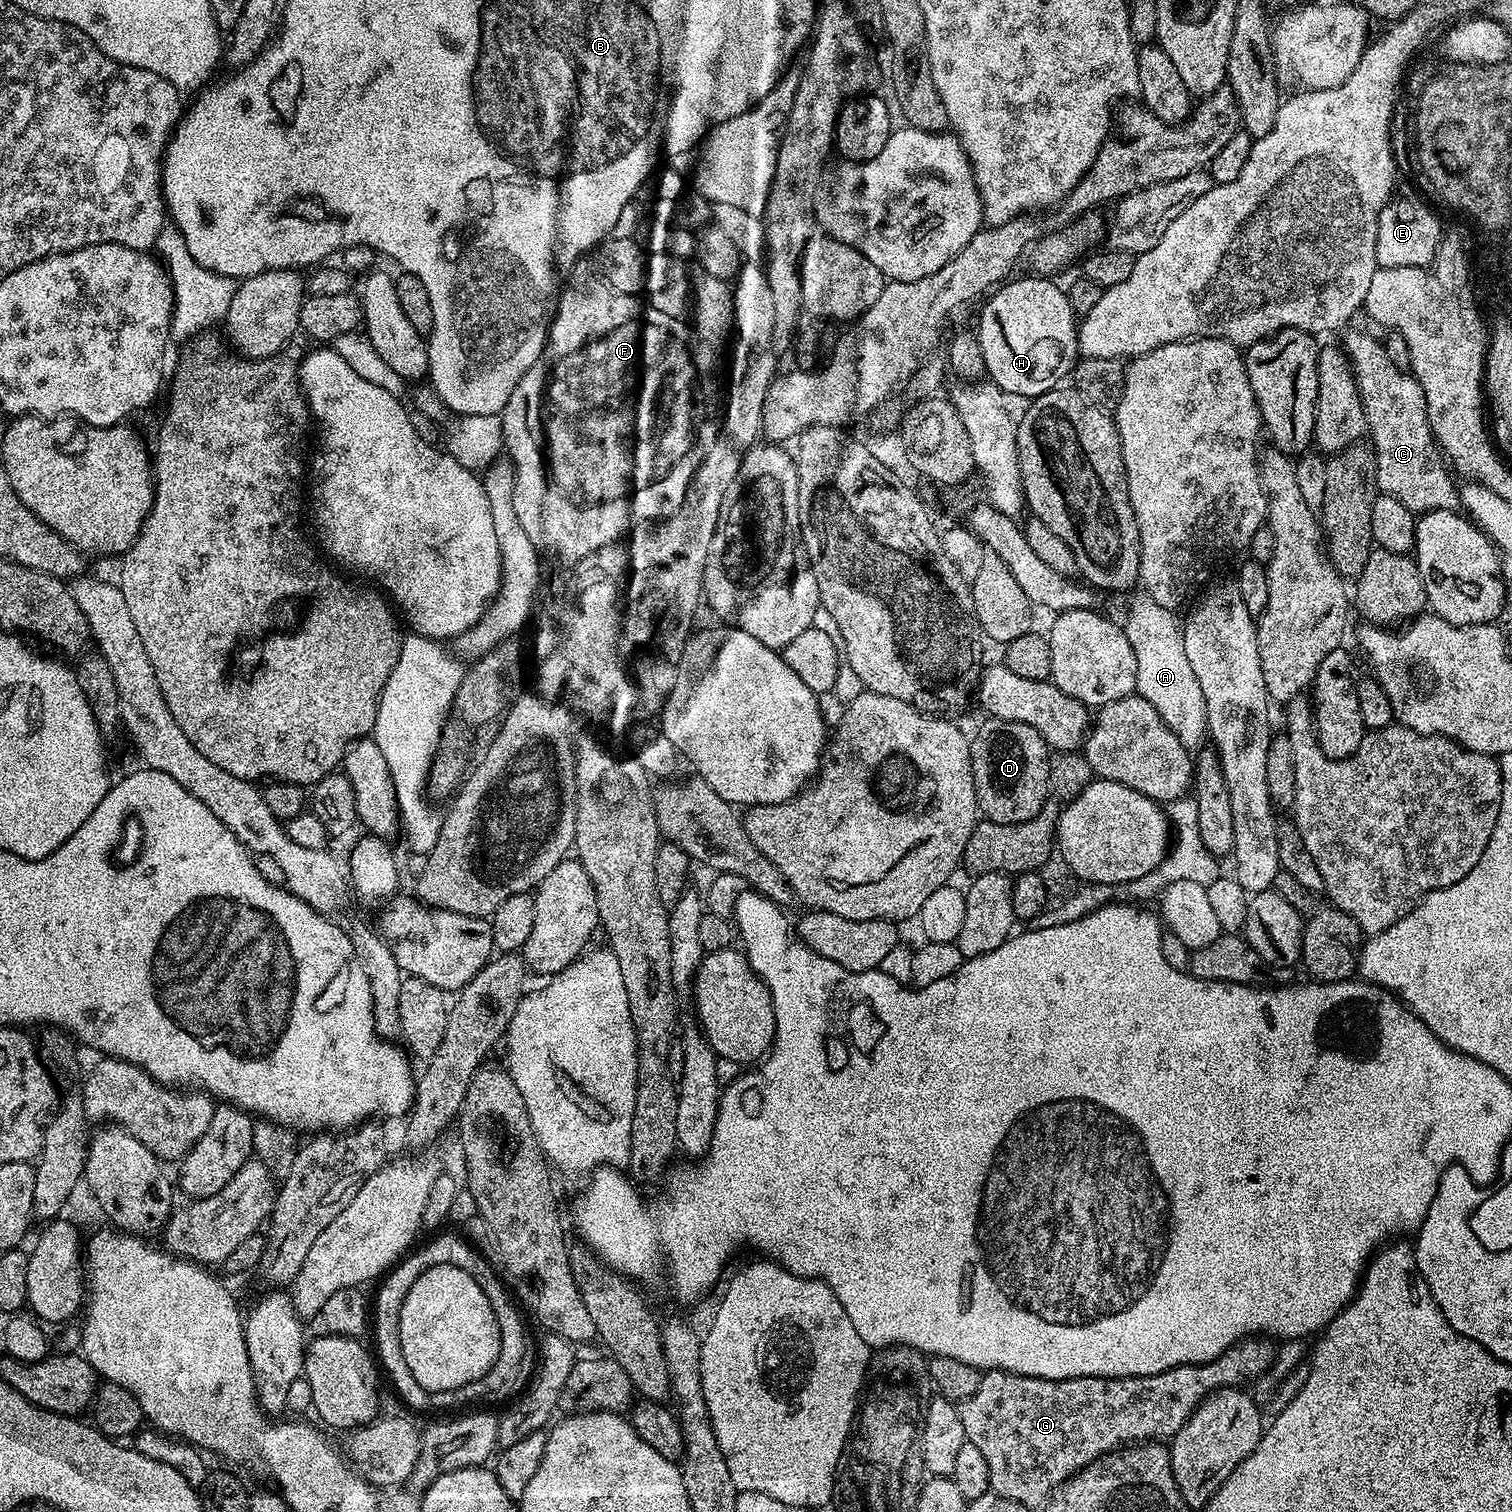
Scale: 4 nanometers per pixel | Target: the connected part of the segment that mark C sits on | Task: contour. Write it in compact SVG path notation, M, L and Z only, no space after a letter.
M1347 332L1343 333L1345 336L1342 347L1348 356L1348 361L1352 363L1352 369L1356 375L1358 394L1362 398L1362 406L1368 423L1367 435L1370 437L1370 447L1376 454L1377 489L1385 496L1398 498L1398 502L1402 502L1402 506L1406 506L1411 512L1417 514L1443 508L1459 509L1461 503L1458 484L1457 481L1452 481L1452 476L1448 473L1449 465L1428 424L1426 394L1422 394L1422 386L1411 371L1399 368L1397 364L1390 362L1383 343L1379 339L1375 340L1368 332Z

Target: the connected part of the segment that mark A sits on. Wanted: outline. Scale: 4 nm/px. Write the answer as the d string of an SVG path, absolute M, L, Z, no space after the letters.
M1140 594L1129 606L1128 621L1123 621L1122 627L1136 659L1136 692L1158 710L1162 722L1174 730L1185 748L1196 750L1205 743L1208 731L1206 699L1186 658L1182 624L1176 615L1173 609L1158 606L1154 598Z

